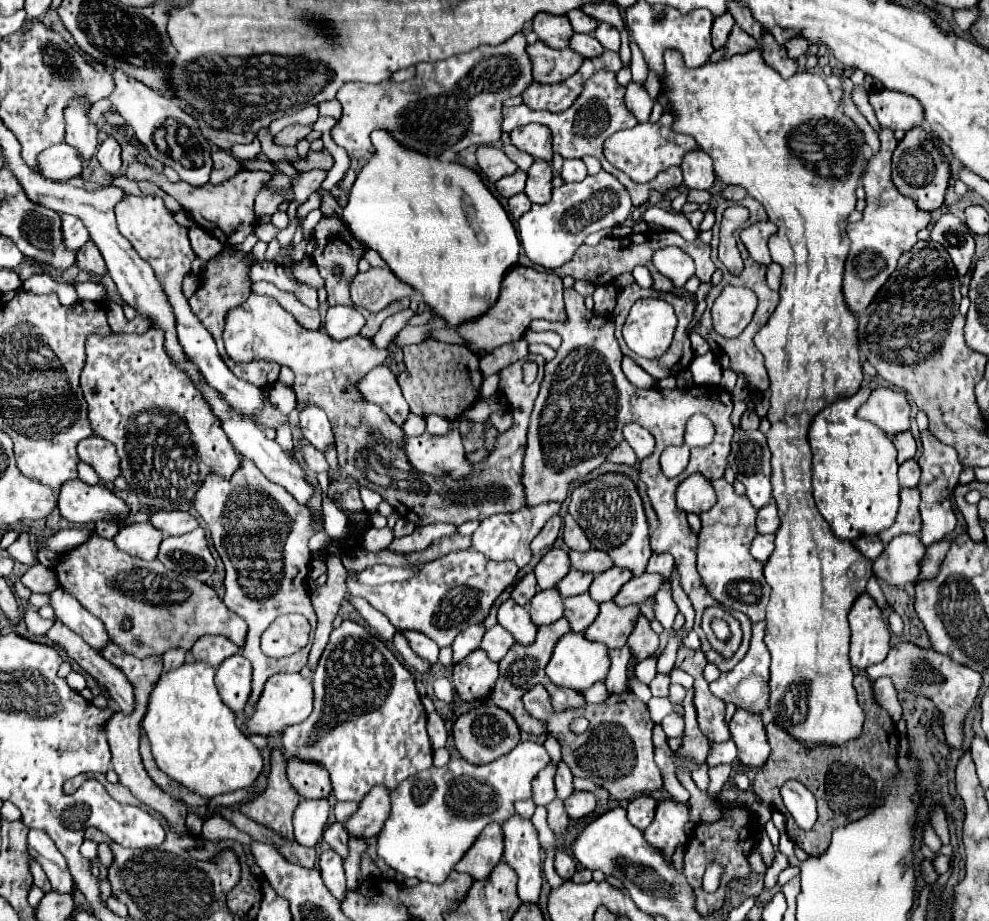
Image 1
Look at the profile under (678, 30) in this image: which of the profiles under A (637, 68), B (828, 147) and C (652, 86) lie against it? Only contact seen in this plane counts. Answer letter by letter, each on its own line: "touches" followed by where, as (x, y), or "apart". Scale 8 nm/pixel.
A: touches (641, 52)
B: touches (683, 60)
C: touches (654, 71)

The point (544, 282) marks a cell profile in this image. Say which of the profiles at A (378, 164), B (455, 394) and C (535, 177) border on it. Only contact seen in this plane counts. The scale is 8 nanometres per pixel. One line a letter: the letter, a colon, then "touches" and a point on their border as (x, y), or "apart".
A: touches (493, 304)
B: touches (472, 351)
C: apart

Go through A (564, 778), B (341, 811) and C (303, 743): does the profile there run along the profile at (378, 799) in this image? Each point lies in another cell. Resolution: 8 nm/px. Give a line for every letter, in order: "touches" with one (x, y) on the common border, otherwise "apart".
A: apart
B: touches (352, 813)
C: touches (373, 788)

